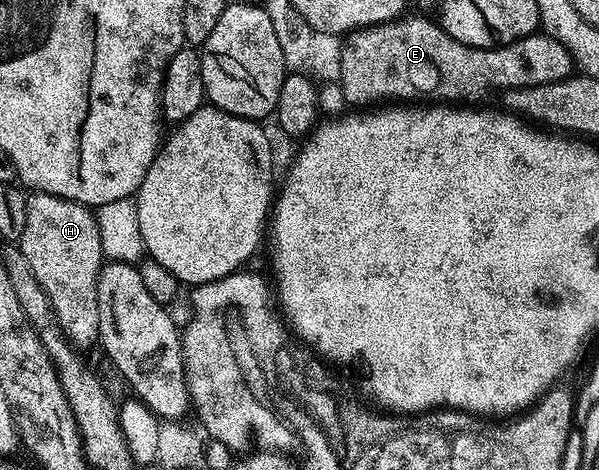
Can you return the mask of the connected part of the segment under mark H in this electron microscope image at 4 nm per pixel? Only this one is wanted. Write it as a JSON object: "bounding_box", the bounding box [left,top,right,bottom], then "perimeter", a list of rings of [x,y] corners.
{"bounding_box":[17,191,105,350],"perimeter":[[[32,191],[25,210],[25,234],[17,241],[29,261],[29,270],[33,270],[33,278],[37,278],[51,303],[55,323],[79,350],[91,343],[94,345],[99,339],[97,278],[103,269],[105,255],[95,215],[88,205]]]}

